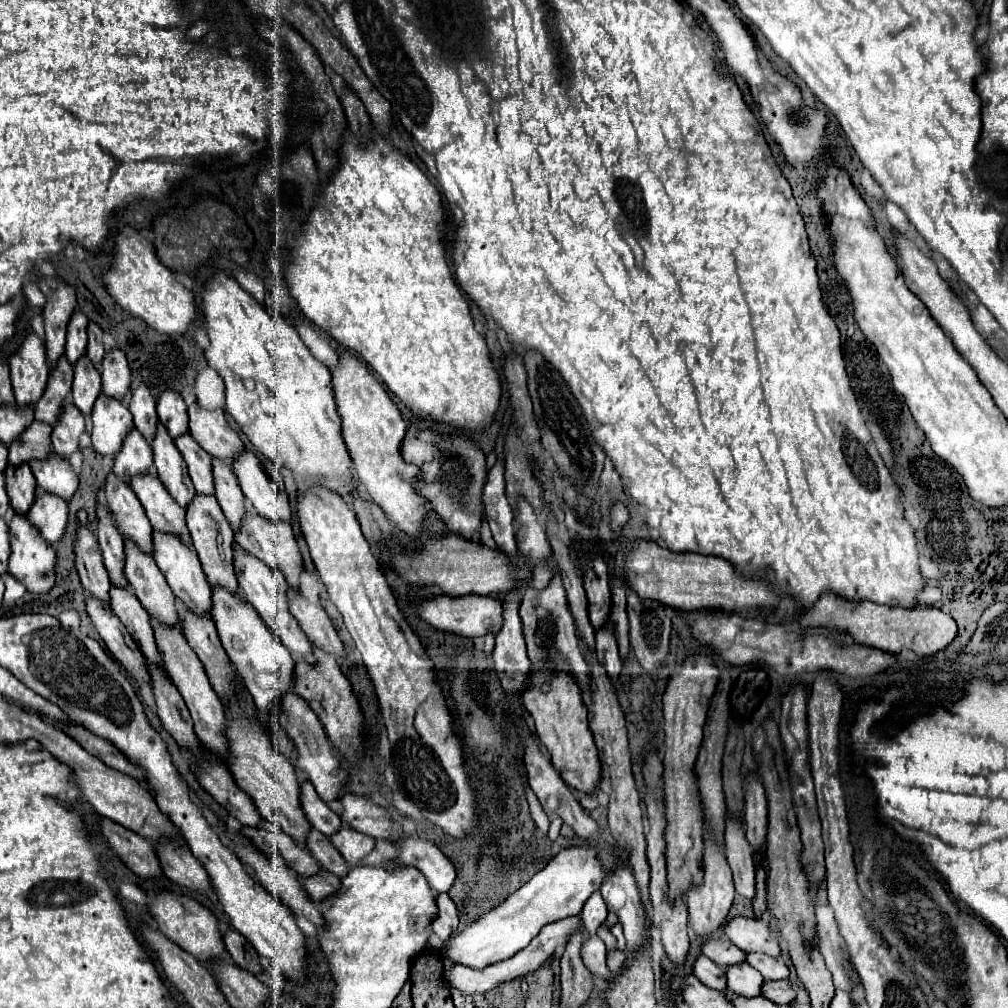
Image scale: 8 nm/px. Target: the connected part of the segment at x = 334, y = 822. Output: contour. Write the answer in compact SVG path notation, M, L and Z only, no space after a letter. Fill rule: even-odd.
M308 781L300 783L300 801L302 801L302 811L314 829L318 829L324 835L332 835L340 829L342 825L340 817L332 809L328 809L328 805L316 795L312 783Z

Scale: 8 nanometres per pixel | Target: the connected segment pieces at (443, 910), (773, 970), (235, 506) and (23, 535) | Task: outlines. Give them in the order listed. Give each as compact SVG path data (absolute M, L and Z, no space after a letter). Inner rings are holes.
M440 893L436 897L436 907L438 907L438 913L436 913L434 921L432 921L432 931L442 941L446 941L446 939L450 939L450 935L458 927L458 911L456 911L454 901L446 893Z
M748 953L746 963L752 965L756 971L760 971L762 977L766 977L766 979L786 979L788 977L788 967L784 965L784 961L774 959L770 955Z
M212 457L212 477L214 477L214 497L220 503L226 519L232 529L238 531L240 517L244 517L244 495L238 487L238 481L230 469L230 465L218 457Z
M14 513L10 523L10 545L12 545L12 555L10 555L10 565L8 573L20 579L28 591L32 593L46 593L54 587L54 547L42 539L38 529L28 521L28 517Z

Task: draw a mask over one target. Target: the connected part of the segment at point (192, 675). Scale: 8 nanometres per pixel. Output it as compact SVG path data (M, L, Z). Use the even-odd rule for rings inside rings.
M150 617L150 625L154 629L154 639L156 639L162 663L164 663L164 671L168 673L170 681L176 685L176 689L184 697L186 707L188 707L188 711L192 715L194 733L198 735L198 739L214 755L218 755L222 761L226 761L226 739L222 735L222 729L224 729L224 709L222 709L222 701L214 693L214 687L210 685L210 679L206 677L206 669L204 669L202 661L190 649L190 645L184 641L184 635L178 629L172 629L172 627L160 623L156 617Z

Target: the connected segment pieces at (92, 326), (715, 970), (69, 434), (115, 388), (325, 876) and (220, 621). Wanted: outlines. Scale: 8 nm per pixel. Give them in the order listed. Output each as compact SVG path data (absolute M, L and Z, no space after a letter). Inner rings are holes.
M90 321L86 333L88 333L86 353L88 353L88 357L94 361L94 365L98 367L100 361L102 361L102 357L104 357L104 331L102 331L94 321Z
M698 955L692 967L692 973L700 979L700 983L708 985L710 989L718 989L724 991L726 989L726 979L724 979L724 969L720 965L716 965L714 961L710 961L704 955Z
M64 403L58 415L58 421L50 433L54 453L68 459L70 453L78 449L78 437L82 431L84 431L82 413L72 403Z
M110 349L100 365L100 373L102 373L102 393L106 393L108 397L122 399L122 395L130 387L130 369L126 355L118 349Z
M320 869L316 875L310 875L310 877L302 879L302 887L306 889L308 897L314 903L320 903L326 897L330 897L330 893L336 893L338 885L340 885L340 879L326 869Z
M212 585L212 621L218 629L218 637L222 647L226 649L230 661L236 665L246 689L254 697L258 711L262 715L268 713L272 705L278 703L280 693L290 689L294 675L294 659L288 651L280 651L280 645L272 637L272 631L262 623L260 615L250 607L244 597L230 593L226 587ZM264 673L264 685L260 685L258 675Z

